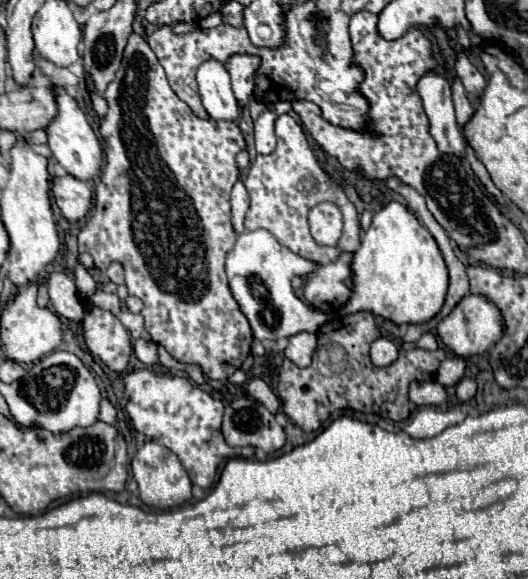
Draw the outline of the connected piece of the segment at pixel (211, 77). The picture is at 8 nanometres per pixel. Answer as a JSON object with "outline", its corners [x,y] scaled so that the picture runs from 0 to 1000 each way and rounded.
{"outline":[[[394,104],[375,117],[375,149],[383,183],[402,207],[443,211],[455,200],[455,183],[439,162],[436,131],[424,111]]]}

